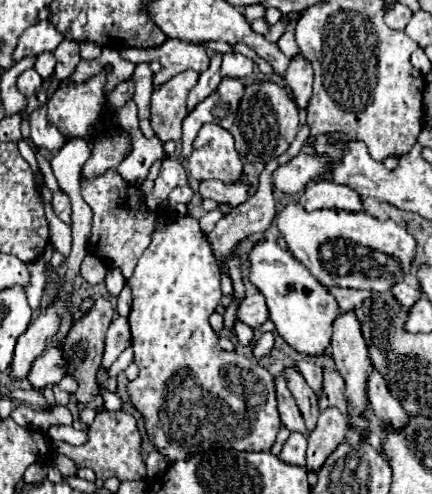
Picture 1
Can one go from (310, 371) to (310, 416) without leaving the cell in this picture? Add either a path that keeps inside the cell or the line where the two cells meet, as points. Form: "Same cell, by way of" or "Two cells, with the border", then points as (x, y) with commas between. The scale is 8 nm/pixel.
Two cells, with the border (295, 368), (300, 372), (300, 375), (304, 377), (306, 383), (308, 383), (308, 385), (317, 393), (317, 396), (319, 396)

